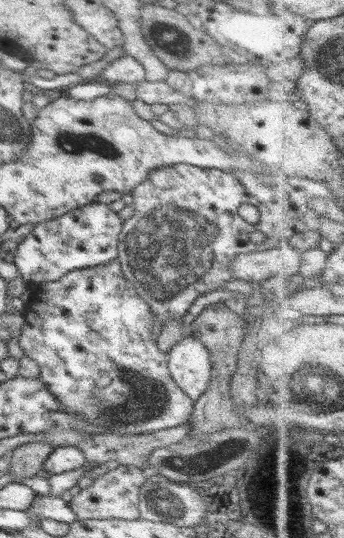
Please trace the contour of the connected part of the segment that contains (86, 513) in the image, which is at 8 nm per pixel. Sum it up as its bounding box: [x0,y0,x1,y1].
[67,466,149,521]

